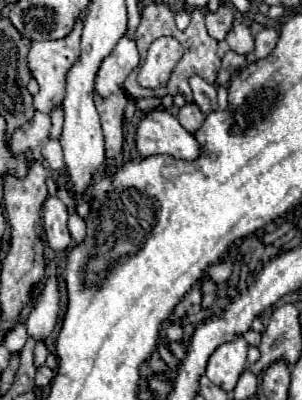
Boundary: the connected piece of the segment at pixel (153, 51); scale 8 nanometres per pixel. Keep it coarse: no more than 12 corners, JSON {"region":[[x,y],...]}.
{"region":[[174,37],[148,48],[138,80],[149,89],[164,87],[182,57]]}

